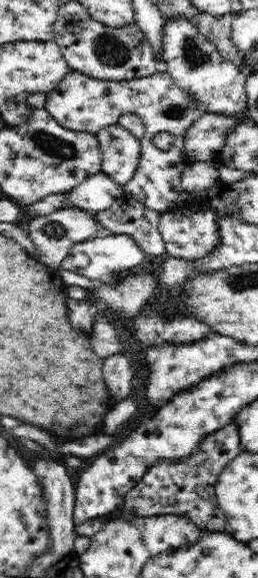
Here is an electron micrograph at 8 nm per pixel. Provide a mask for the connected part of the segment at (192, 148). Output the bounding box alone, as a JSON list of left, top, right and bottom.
[183,113,237,163]

